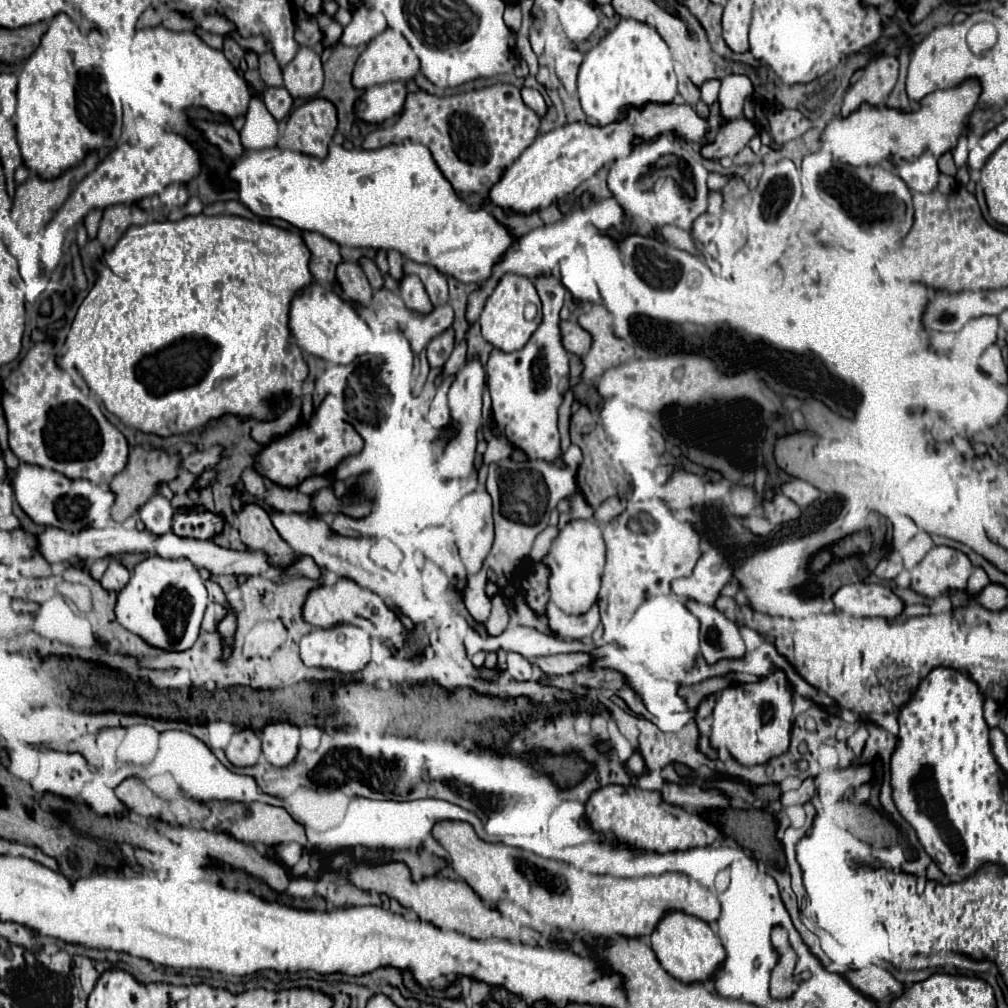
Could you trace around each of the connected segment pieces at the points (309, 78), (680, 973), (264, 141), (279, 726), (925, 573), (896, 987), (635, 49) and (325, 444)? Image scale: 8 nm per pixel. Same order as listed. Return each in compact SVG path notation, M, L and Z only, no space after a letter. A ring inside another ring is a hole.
M299 48L293 62L283 70L283 82L293 98L313 98L323 86L321 56L313 48Z
M669 912L669 916L661 920L661 924L651 936L651 946L657 952L657 960L661 962L661 966L673 978L685 984L711 980L727 956L719 936L709 928L707 922L697 920L693 916L685 916L683 912Z
M259 98L249 102L249 110L245 114L245 124L241 128L241 144L245 148L273 148L277 144L277 122L269 116L265 104Z
M287 722L269 724L261 730L263 754L273 766L287 766L295 760L299 750L299 728Z
M933 546L911 570L911 588L925 598L939 598L967 588L973 566L969 558L947 546Z
M867 966L863 970L853 970L845 978L855 990L883 1004L889 1004L891 1000L899 998L905 990L905 986L881 966Z
M623 18L595 48L585 54L579 68L577 94L581 108L597 126L627 120L645 104L671 104L677 98L677 76L669 46L655 28Z
M327 400L313 412L309 426L295 428L291 434L277 438L269 446L263 448L263 452L257 456L255 468L261 472L261 476L267 476L271 482L287 488L299 486L309 476L323 476L331 474L335 466L351 454L359 454L363 448L363 438L357 434L357 430L347 424L345 420L331 416L331 410L327 408Z

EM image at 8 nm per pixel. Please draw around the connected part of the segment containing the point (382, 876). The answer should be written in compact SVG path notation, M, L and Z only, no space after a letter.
M339 854L331 862L331 870L339 870L349 874L351 884L355 884L359 890L387 894L395 898L403 908L411 908L421 920L441 928L441 930L455 930L461 934L467 934L475 940L487 940L487 938L505 938L505 940L529 940L531 936L537 936L533 930L523 930L521 926L515 926L509 918L503 918L497 910L485 906L481 898L469 888L465 882L453 882L453 880L441 880L433 876L433 882L421 882L415 884L411 880L411 874L405 864L401 862L389 862L381 866L367 866L367 864L355 864L349 856Z

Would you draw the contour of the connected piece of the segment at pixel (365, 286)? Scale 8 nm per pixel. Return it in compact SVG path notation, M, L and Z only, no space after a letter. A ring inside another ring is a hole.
M355 262L339 264L337 266L337 280L343 288L343 294L351 302L357 302L359 306L369 306L369 300L373 296L373 288L371 288L371 284L359 264L355 264Z

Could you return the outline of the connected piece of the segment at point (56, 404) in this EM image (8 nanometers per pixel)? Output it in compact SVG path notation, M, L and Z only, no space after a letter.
M51 342L35 344L27 352L27 356L21 360L19 368L13 370L3 380L1 402L5 408L5 420L9 428L9 448L21 462L55 470L67 476L69 480L85 478L93 484L111 482L111 478L125 468L127 456L129 456L129 446L127 446L125 436L107 422L99 404L83 396L79 388L73 384L73 380L69 378L69 374L57 368Z

